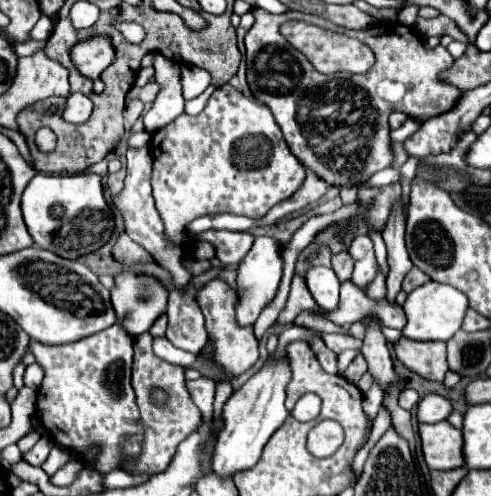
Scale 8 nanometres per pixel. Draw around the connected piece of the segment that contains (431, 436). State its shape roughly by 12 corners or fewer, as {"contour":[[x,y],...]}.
{"contour":[[448,421],[420,423],[422,453],[430,469],[458,469],[462,431]]}

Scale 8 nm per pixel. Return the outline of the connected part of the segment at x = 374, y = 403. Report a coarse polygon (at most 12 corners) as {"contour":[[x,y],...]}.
{"contour":[[374,381],[363,398],[363,410],[370,421],[382,406],[383,391]]}

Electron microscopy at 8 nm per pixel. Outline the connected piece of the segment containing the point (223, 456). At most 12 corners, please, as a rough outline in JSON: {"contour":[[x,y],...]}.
{"contour":[[288,357],[266,363],[224,405],[212,469],[258,463],[288,417]]}

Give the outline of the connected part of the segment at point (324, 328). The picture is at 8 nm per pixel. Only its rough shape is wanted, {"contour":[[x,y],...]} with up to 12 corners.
{"contour":[[304,311],[296,323],[318,333],[344,333],[348,329],[322,319],[314,311]]}

